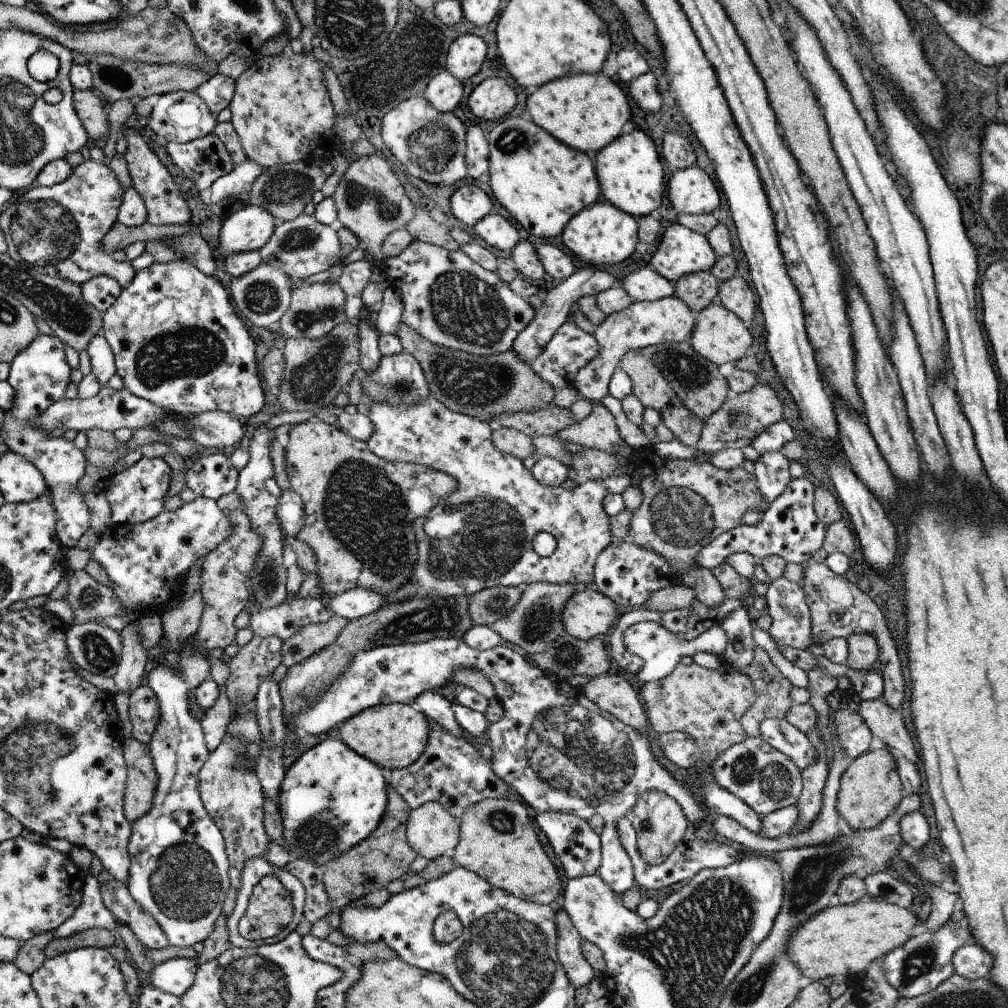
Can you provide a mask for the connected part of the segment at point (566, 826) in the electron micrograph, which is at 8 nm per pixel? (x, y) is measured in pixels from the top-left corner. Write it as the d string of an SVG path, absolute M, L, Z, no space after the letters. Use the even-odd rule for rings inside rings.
M545 812L535 814L540 830L546 834L554 852L560 858L566 876L572 880L584 875L596 875L602 862L600 836L588 825L588 821L570 813Z

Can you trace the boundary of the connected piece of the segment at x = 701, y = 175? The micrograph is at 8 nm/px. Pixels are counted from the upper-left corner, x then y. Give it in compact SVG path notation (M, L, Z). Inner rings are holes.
M697 164L674 170L666 188L668 199L678 214L716 213L722 202L719 188Z

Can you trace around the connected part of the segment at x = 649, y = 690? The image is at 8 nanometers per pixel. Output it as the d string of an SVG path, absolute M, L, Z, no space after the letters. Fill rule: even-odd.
M725 661L716 670L708 670L696 662L690 665L677 663L668 676L641 685L639 697L648 709L650 734L690 734L690 738L694 738L697 743L701 760L706 766L724 750L742 742L745 735L740 719L758 698L750 677Z

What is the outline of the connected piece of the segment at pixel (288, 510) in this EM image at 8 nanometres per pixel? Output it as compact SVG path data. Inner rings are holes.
M284 490L284 496L279 501L278 518L282 524L283 533L288 539L296 539L298 532L302 530L305 523L305 506L302 498L292 492L292 490Z

